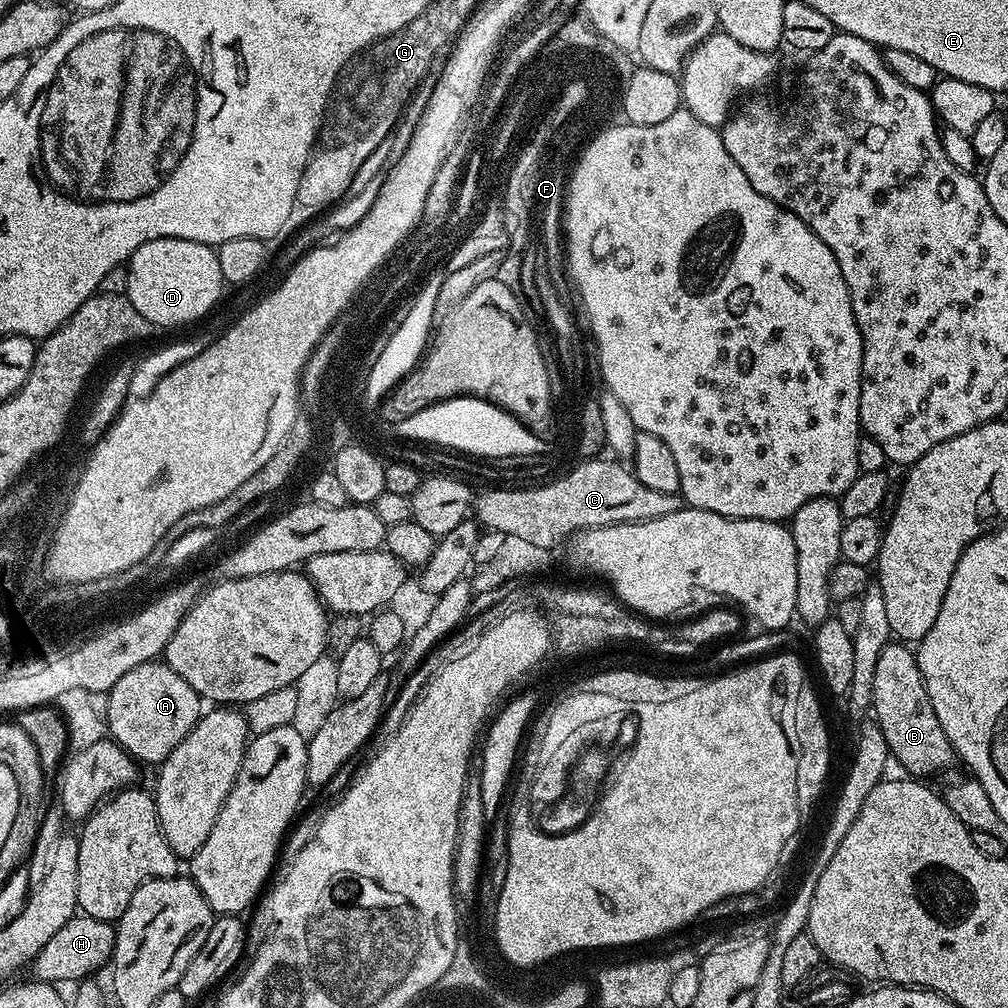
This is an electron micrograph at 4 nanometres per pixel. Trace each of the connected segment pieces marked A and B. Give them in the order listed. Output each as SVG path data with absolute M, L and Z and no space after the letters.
M156 660L134 666L134 670L122 674L122 678L118 678L118 682L114 682L112 689L106 693L106 700L107 735L141 765L163 764L178 742L190 734L202 715L202 697L194 690L194 686L190 686L186 678L178 678L167 662Z
M889 642L882 654L878 654L878 666L874 666L870 712L886 738L891 759L897 760L908 771L905 773L909 777L928 778L924 776L934 775L936 768L951 769L954 753L952 743L942 730L942 722L938 722L938 714L934 714L916 652L908 648L911 647L904 642Z

